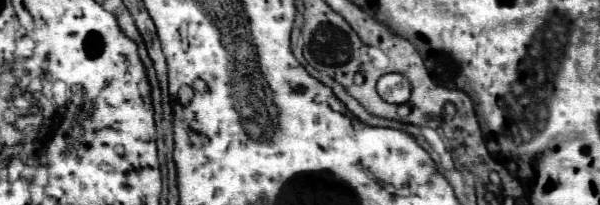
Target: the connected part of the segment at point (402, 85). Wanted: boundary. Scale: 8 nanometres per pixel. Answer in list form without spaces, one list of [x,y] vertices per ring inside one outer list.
[[[387,73],[377,81],[377,93],[387,103],[401,105],[401,103],[407,103],[411,97],[411,83],[401,73]]]

